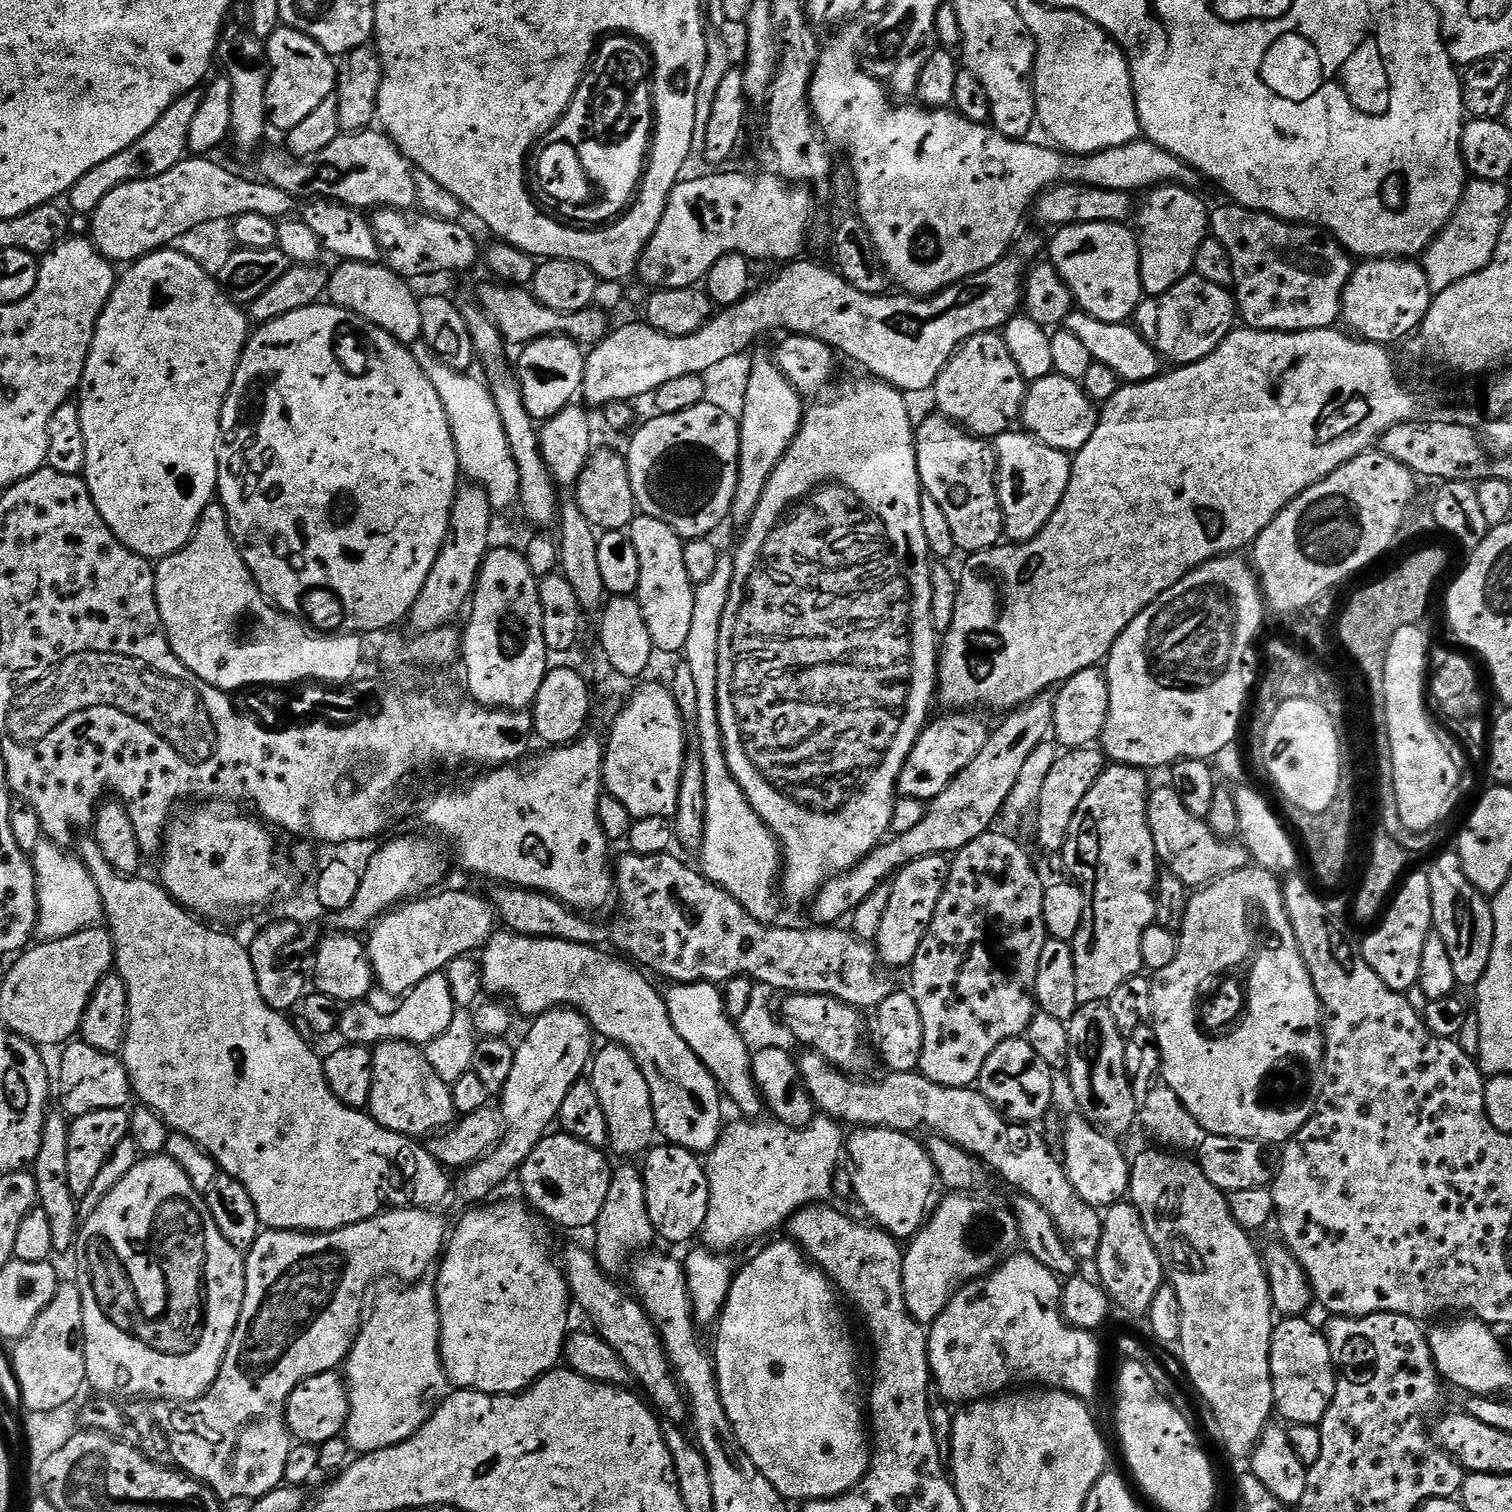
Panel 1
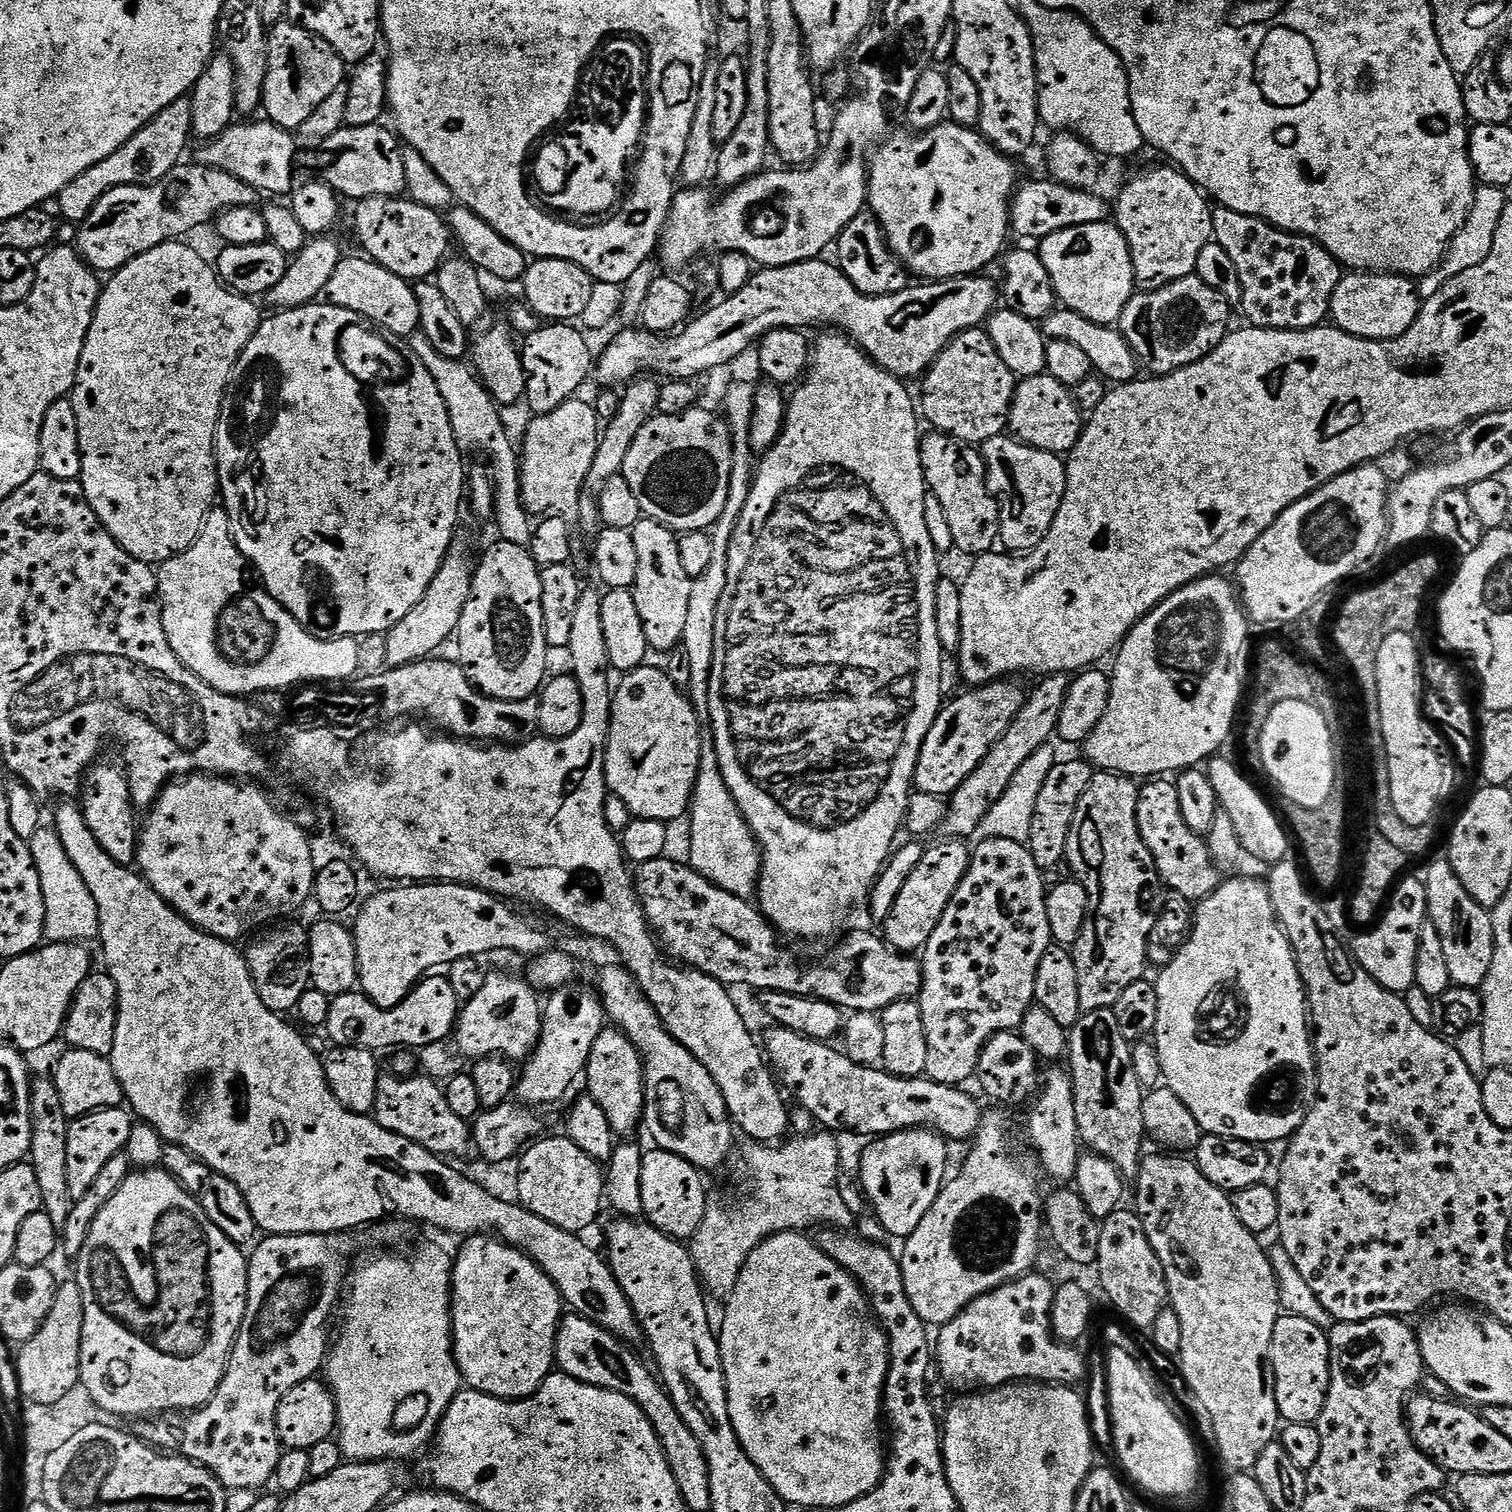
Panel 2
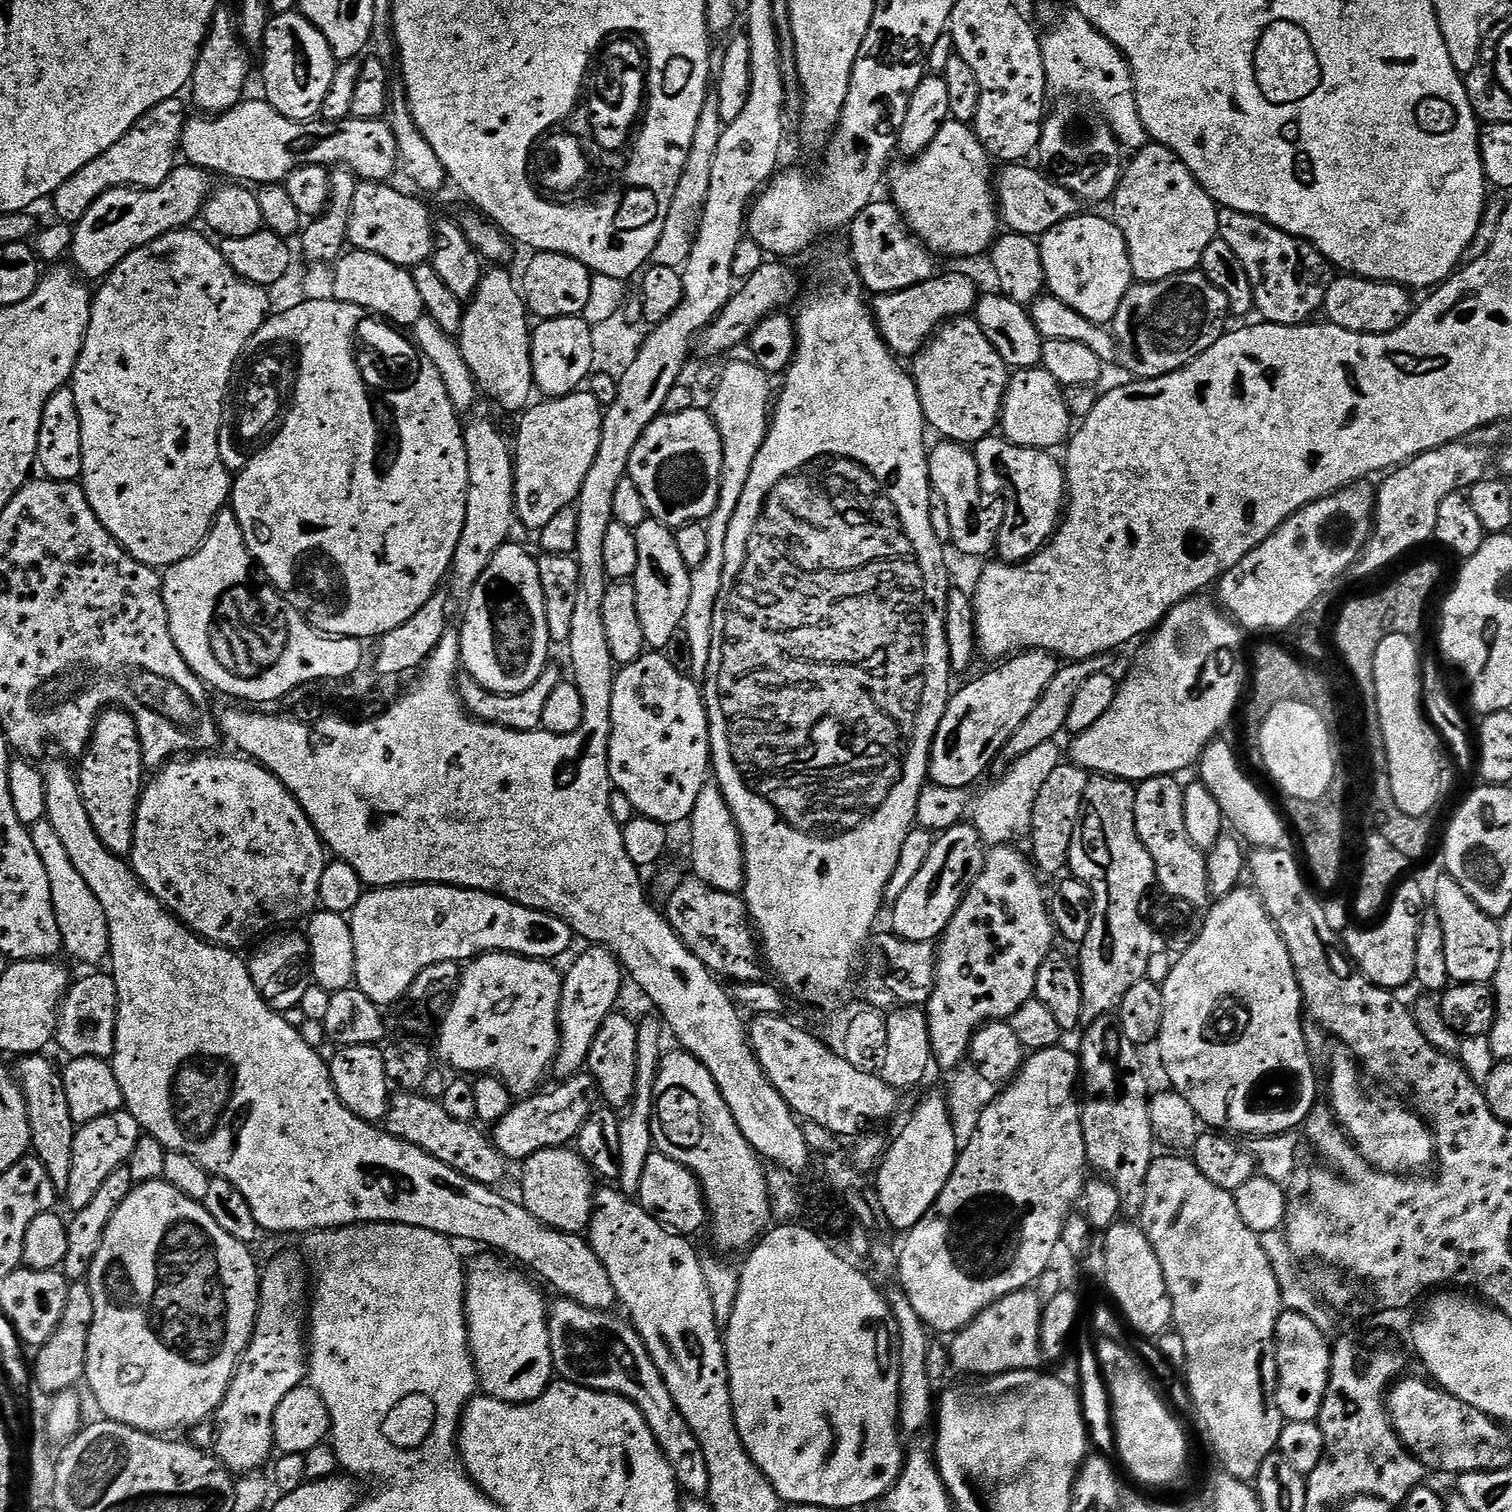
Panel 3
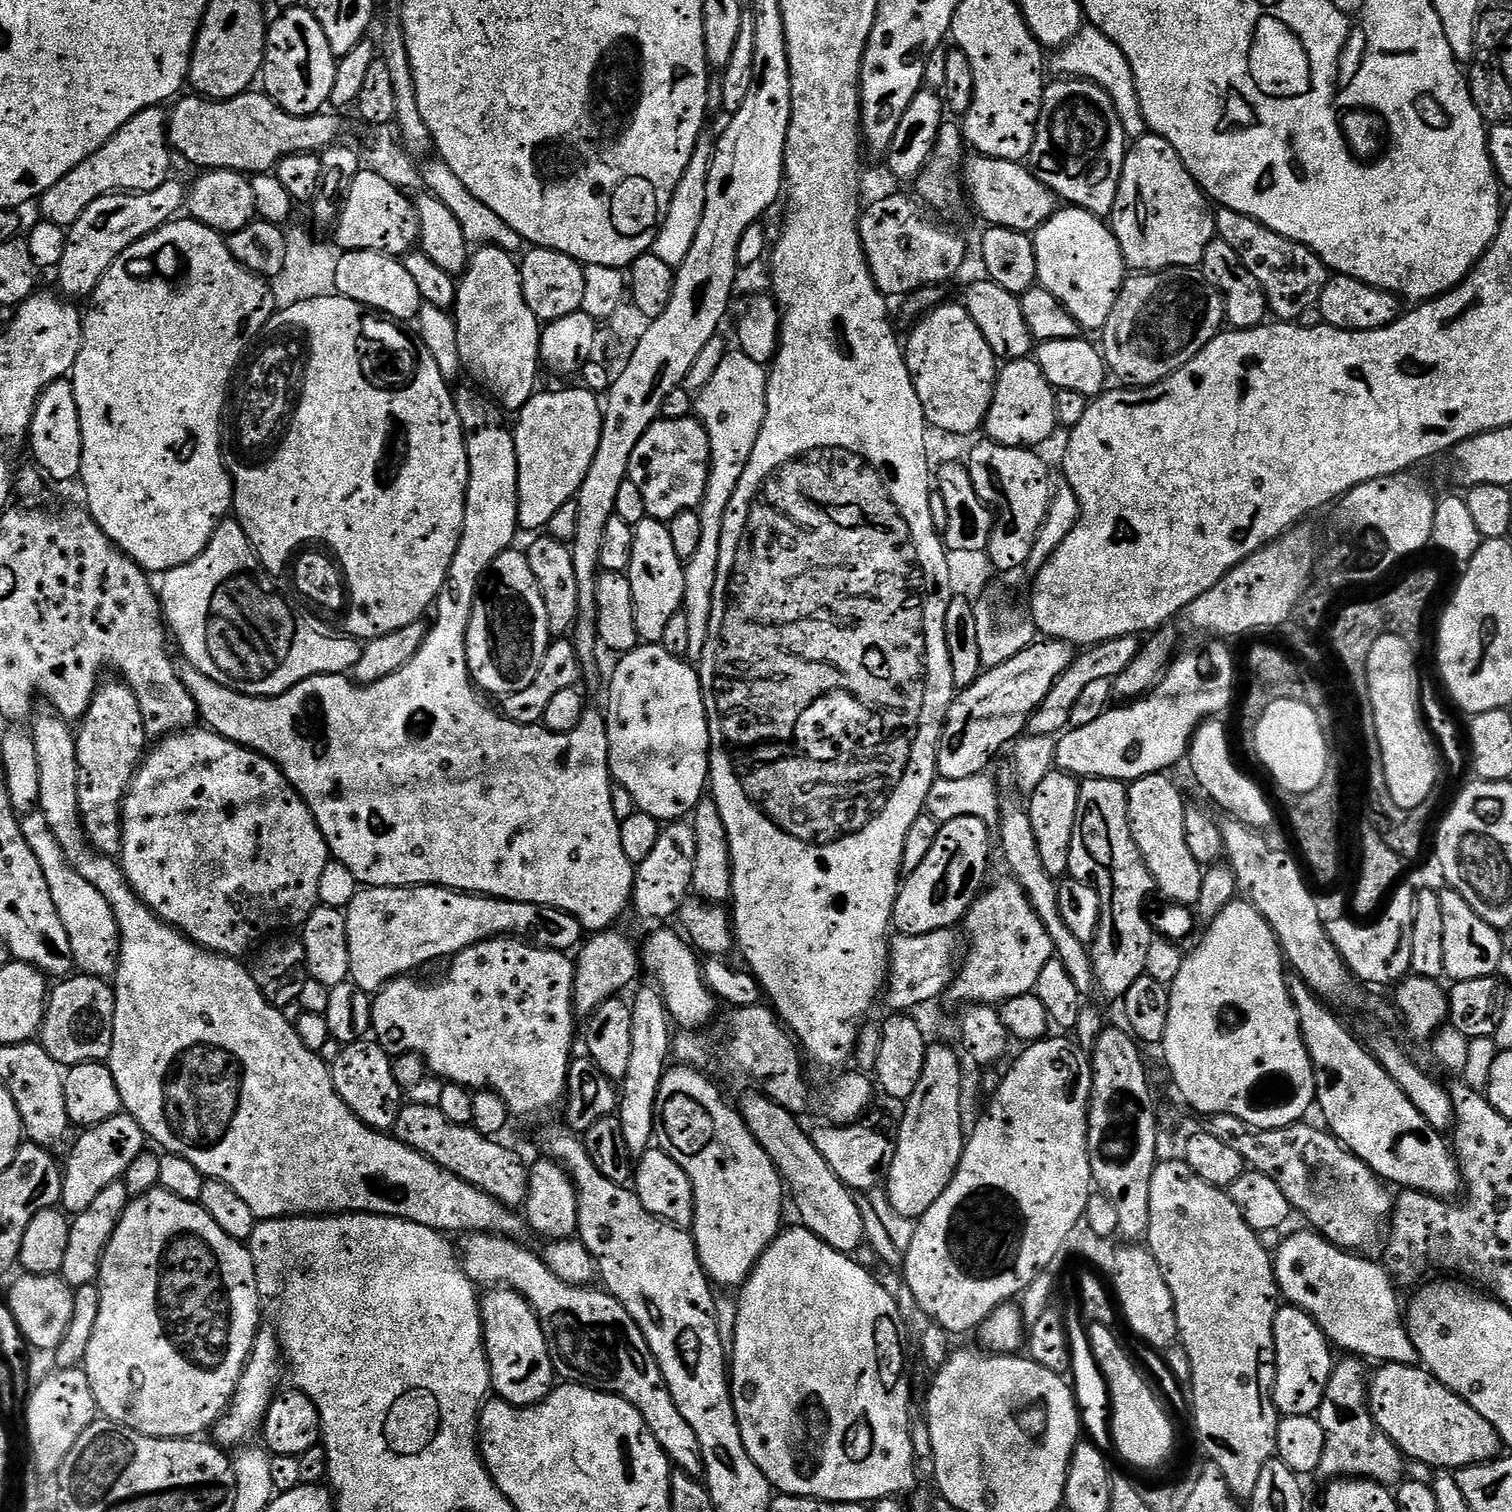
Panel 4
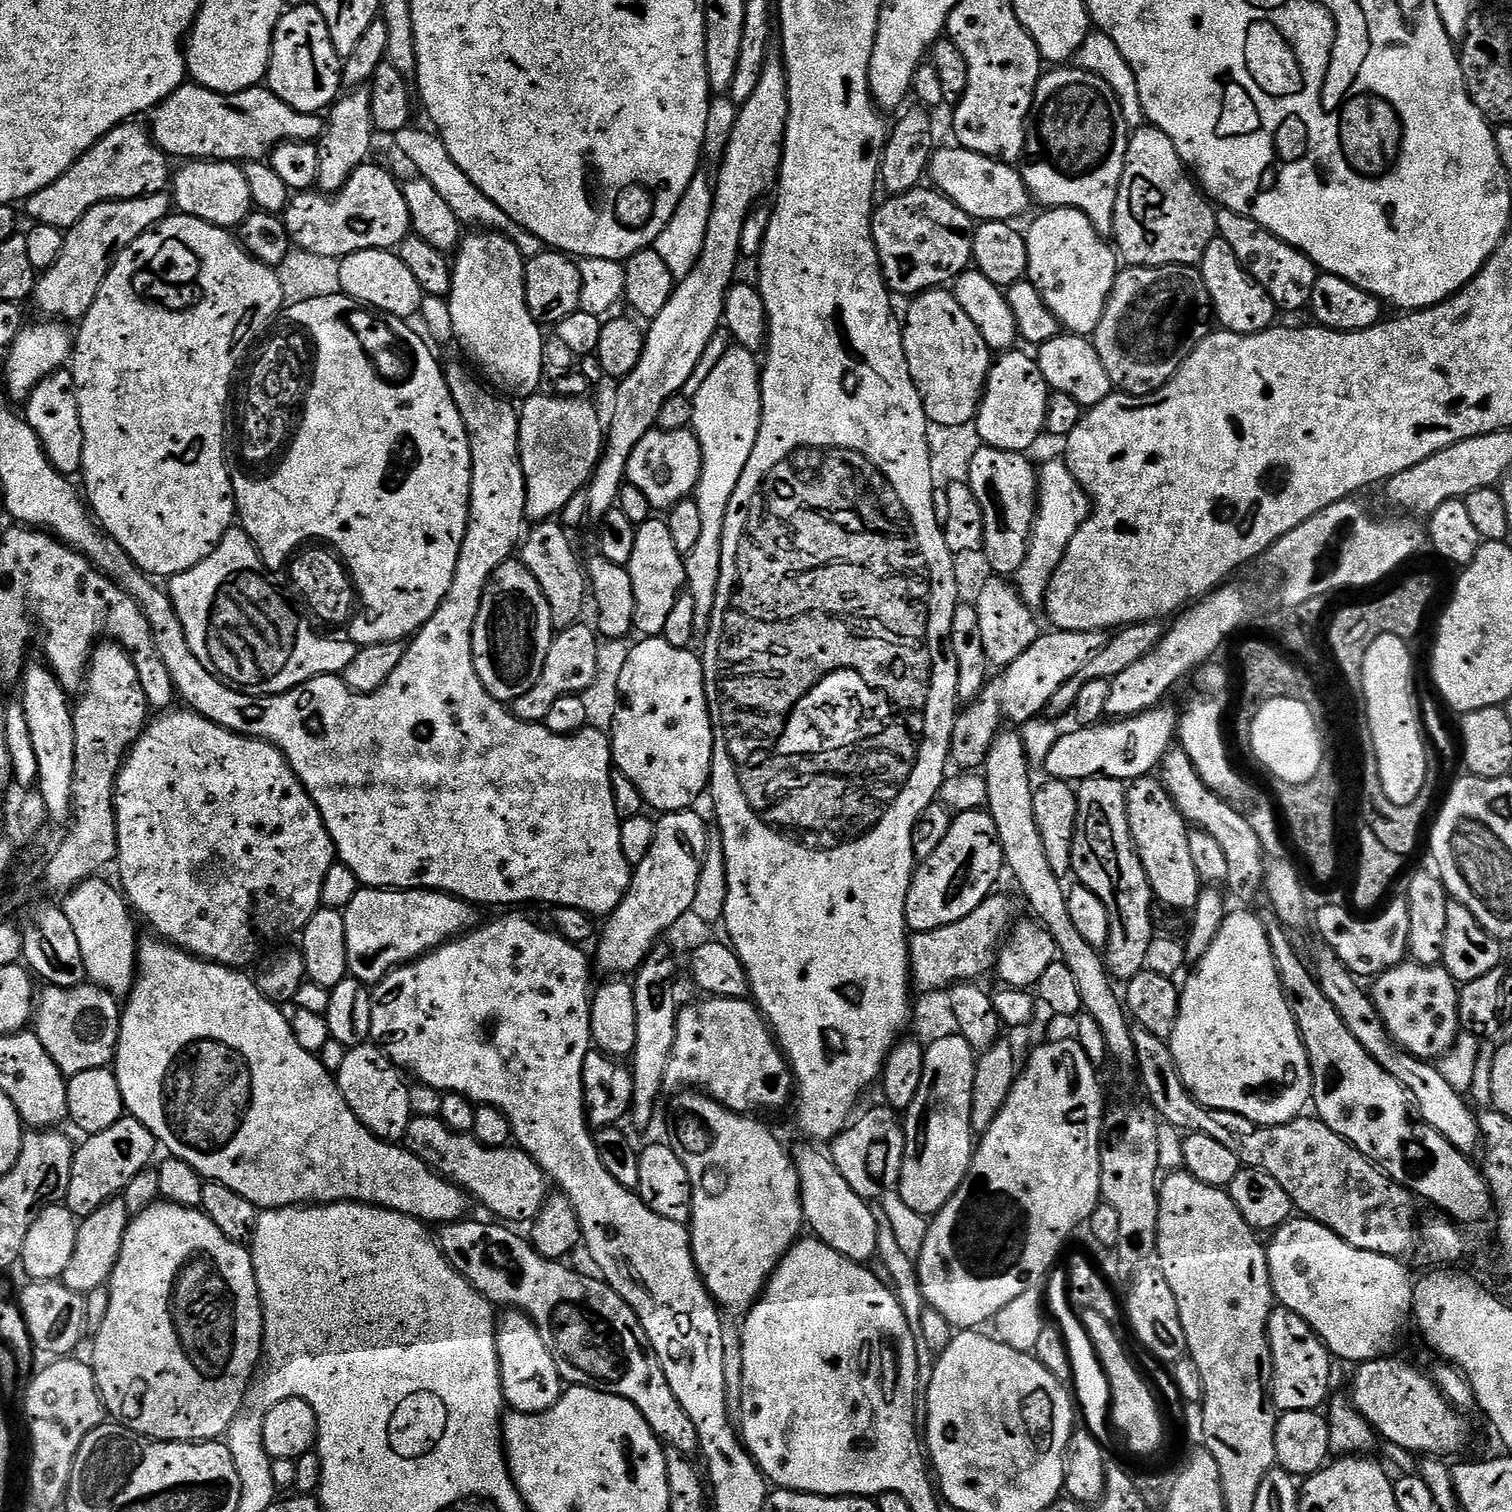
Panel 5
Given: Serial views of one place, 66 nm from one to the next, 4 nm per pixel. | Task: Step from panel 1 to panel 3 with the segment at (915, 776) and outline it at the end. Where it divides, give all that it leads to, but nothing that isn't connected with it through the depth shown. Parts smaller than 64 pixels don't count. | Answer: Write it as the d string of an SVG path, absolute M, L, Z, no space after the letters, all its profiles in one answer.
M1029 650L997 663L993 672L982 673L965 688L957 692L955 689L932 743L929 781L946 788L971 789L971 784L995 762L996 756L998 760L1014 730L1026 722L1038 698L1050 686L1057 667L1057 657L1051 652Z

